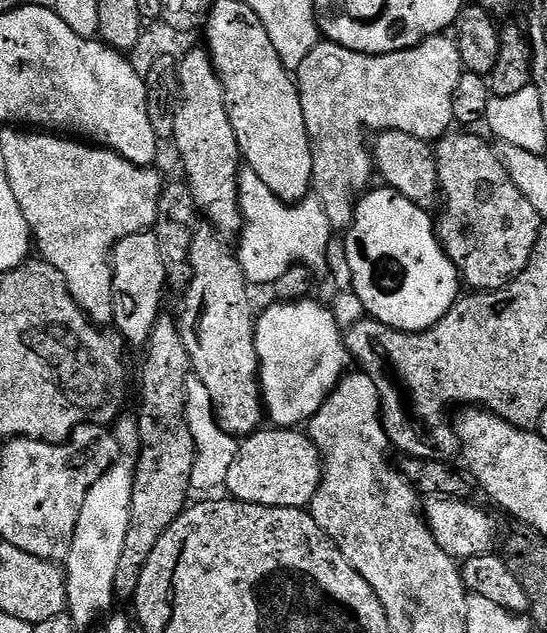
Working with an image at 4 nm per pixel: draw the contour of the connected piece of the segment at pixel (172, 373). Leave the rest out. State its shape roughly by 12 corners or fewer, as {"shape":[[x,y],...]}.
{"shape":[[161,313],[143,347],[130,522],[114,576],[131,599],[189,505],[192,361]]}

